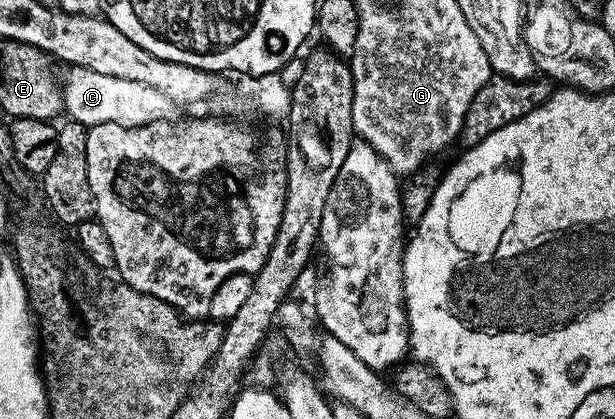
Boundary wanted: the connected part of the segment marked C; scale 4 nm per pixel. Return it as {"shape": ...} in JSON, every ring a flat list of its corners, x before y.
{"shape":[[70,66,68,73,61,77,63,108,70,120,85,126,101,123,121,123,125,127,152,125,154,121,170,118,177,109,157,87,137,83,133,79,117,79,113,75,101,75,101,71,89,71,89,67]]}

